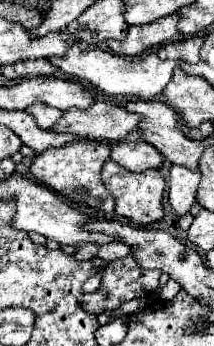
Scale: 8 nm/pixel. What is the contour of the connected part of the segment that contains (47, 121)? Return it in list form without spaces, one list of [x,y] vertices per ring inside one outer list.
[[[41,103],[31,105],[31,107],[27,109],[27,113],[33,115],[33,119],[37,121],[37,127],[41,127],[41,129],[49,129],[49,127],[63,115],[63,111],[53,109],[53,107],[49,107],[49,105],[41,105]]]

